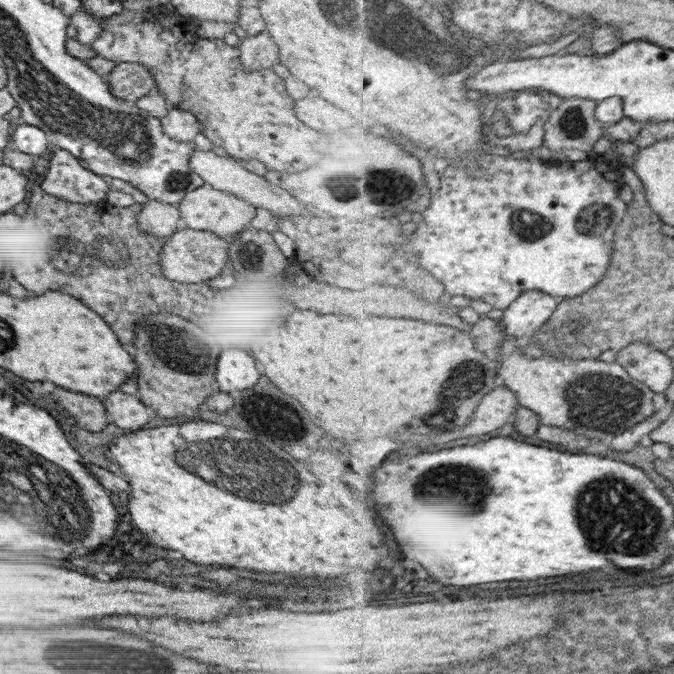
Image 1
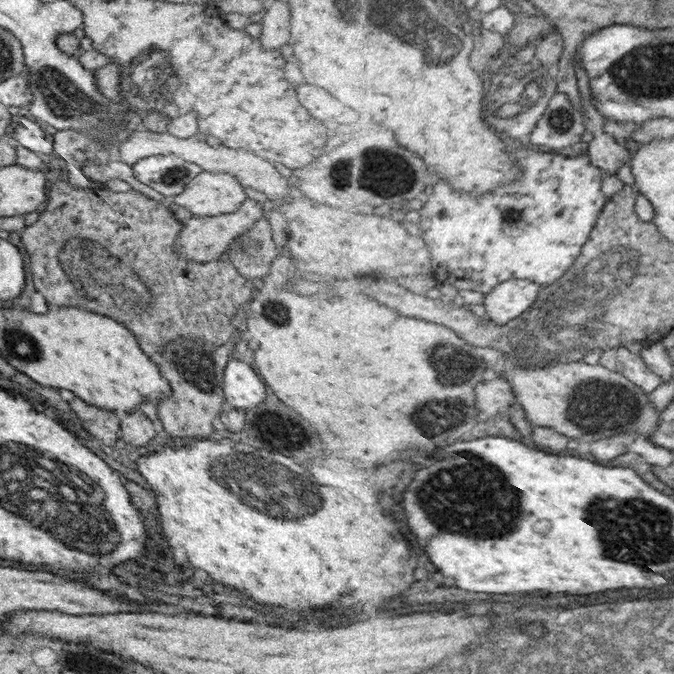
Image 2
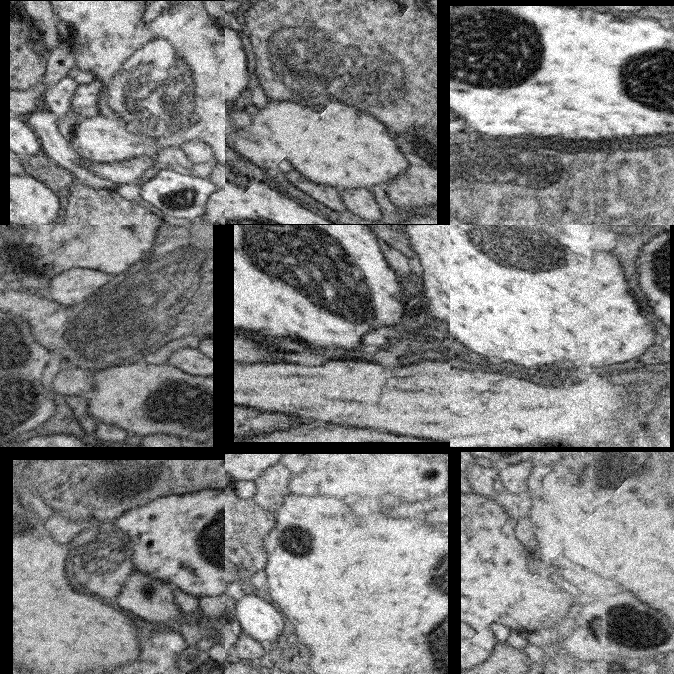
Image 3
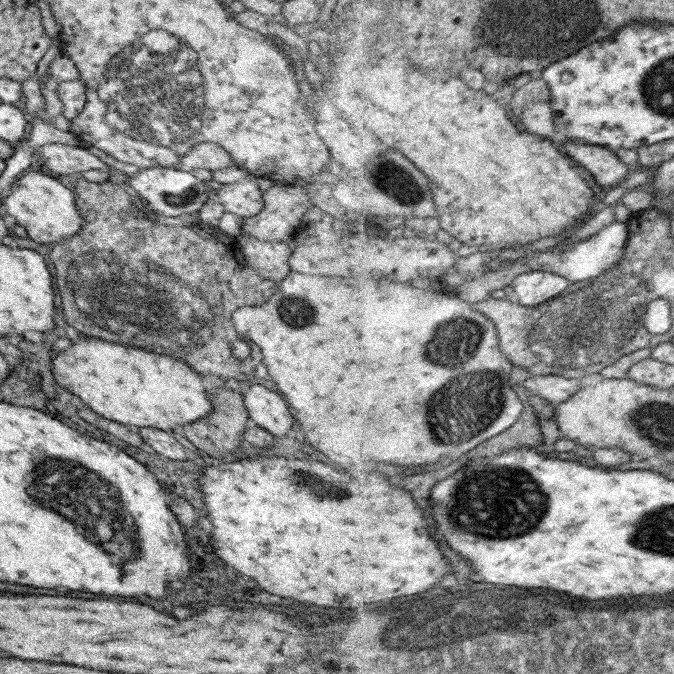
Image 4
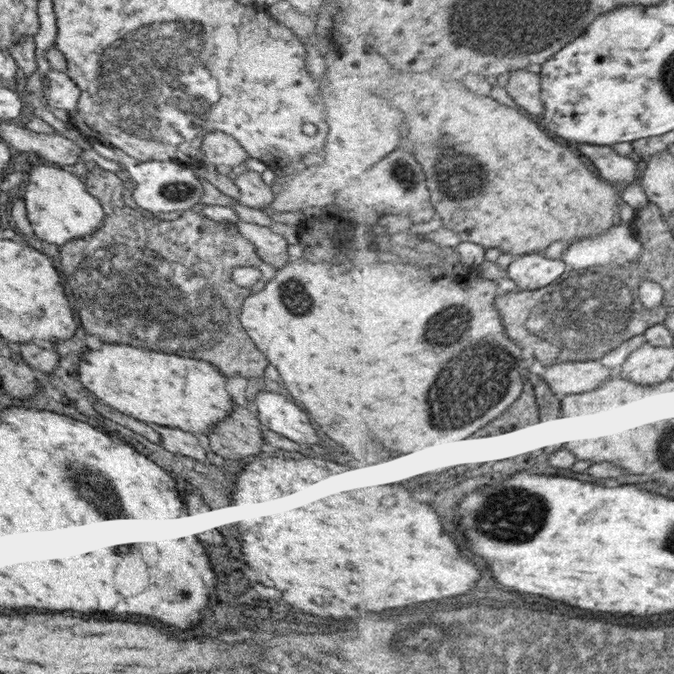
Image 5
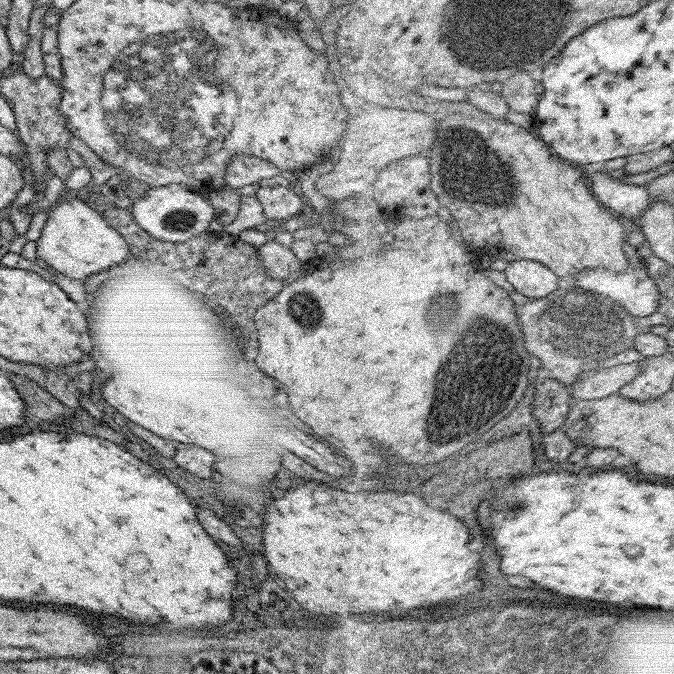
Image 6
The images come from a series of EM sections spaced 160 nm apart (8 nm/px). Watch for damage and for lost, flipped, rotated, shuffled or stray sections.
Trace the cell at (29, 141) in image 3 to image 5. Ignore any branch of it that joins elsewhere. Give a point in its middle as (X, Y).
(3, 104)

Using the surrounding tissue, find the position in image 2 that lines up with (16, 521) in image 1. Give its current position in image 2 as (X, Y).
(20, 523)

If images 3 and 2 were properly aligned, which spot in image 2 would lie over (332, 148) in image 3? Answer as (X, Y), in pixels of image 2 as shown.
(120, 383)

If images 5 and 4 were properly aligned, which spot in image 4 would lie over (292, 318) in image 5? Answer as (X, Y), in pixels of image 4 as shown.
(294, 326)

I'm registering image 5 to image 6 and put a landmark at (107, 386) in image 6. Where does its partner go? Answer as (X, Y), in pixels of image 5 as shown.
(106, 376)

